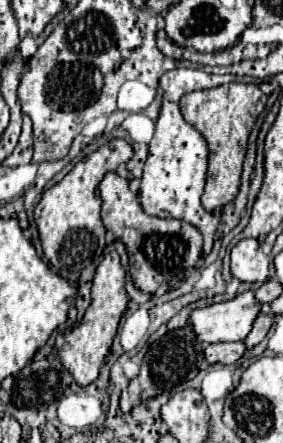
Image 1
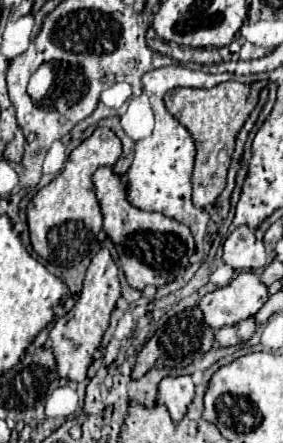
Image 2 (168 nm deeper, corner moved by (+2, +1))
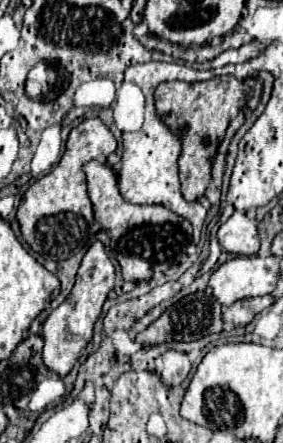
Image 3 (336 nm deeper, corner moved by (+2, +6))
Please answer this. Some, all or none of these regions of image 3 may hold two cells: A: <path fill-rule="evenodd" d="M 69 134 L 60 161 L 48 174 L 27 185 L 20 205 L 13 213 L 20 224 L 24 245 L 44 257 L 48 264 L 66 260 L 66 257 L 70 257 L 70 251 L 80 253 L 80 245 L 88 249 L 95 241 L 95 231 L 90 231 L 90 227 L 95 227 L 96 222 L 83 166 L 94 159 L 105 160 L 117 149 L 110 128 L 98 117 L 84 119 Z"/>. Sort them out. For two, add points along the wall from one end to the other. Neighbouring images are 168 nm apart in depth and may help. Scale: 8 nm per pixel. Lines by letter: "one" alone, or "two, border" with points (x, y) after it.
A: one

